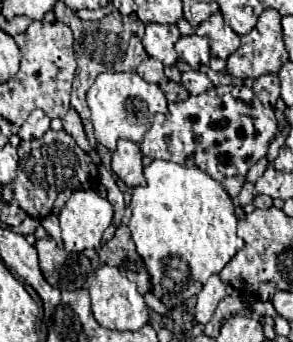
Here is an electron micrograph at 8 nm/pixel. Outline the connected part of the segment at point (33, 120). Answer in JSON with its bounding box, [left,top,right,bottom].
[19,110,51,140]

